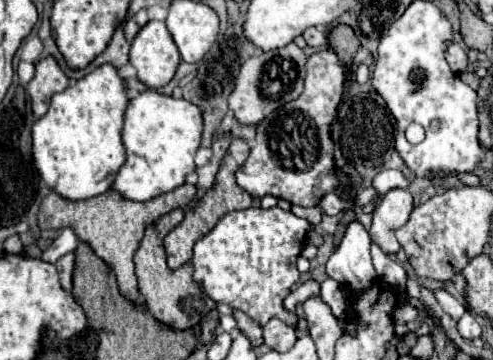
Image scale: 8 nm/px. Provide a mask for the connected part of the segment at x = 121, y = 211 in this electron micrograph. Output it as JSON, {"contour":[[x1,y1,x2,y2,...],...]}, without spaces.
{"contour":[[185,183,183,187,177,187,175,191,169,191,167,195,159,195,155,199,149,199,147,203,125,199,123,195,119,195,113,189,105,191,103,195,85,199,85,201,63,199,57,191,51,191,41,203,39,227,41,229,71,227,77,233,77,237,81,241,87,241,93,247,93,251,113,269,113,273,117,275,121,295,127,297,129,301,137,301,141,297,141,293,139,293,139,285,137,285,133,255,135,255,135,251,137,251,137,247,143,239,147,225,155,223,161,215,165,215,173,209,187,207,191,203,191,199,195,197,195,191,197,191,195,185]]}

